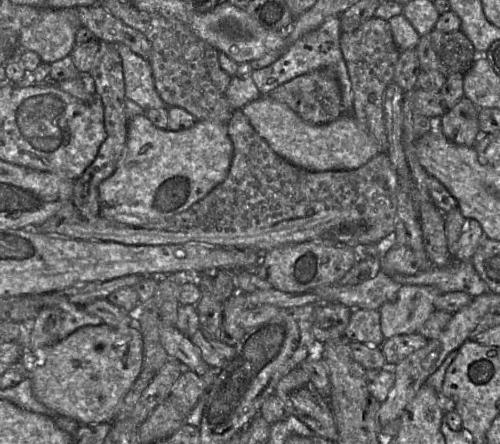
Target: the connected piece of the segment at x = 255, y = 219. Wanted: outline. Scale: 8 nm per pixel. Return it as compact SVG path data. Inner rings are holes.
M241 109L233 112L226 127L233 144L233 157L228 175L221 184L188 209L160 222L132 225L111 220L101 214L92 219L83 218L72 200L64 204L38 229L49 235L65 235L69 238L84 240L115 241L127 245L200 242L226 248L253 248L262 253L279 246L311 240L363 249L395 232L396 194L399 181L387 152L379 153L363 166L353 170L308 171L277 155L259 136Z

